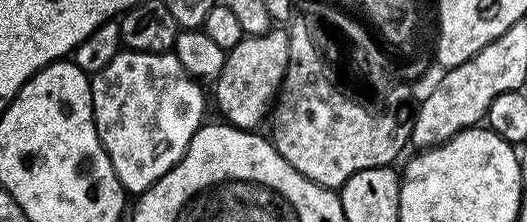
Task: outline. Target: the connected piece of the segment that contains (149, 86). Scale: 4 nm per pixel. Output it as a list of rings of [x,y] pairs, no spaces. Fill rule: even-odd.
[[[119,50],[97,74],[90,76],[91,100],[97,137],[121,181],[124,192],[142,193],[150,189],[158,179],[187,152],[191,138],[205,122],[203,116],[204,88],[181,69],[174,51],[165,53],[141,53],[140,51]]]

